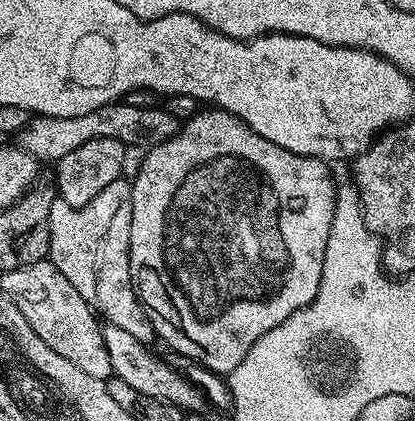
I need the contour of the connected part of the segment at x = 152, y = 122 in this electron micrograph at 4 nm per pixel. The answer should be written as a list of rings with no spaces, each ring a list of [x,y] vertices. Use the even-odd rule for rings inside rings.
[[[126,104],[105,105],[96,111],[88,111],[88,115],[76,115],[72,119],[31,116],[30,124],[16,134],[16,143],[40,163],[57,163],[68,155],[68,151],[76,151],[76,147],[88,143],[88,139],[116,139],[127,147],[156,147],[178,134],[179,118],[164,107],[149,109],[146,105]]]

